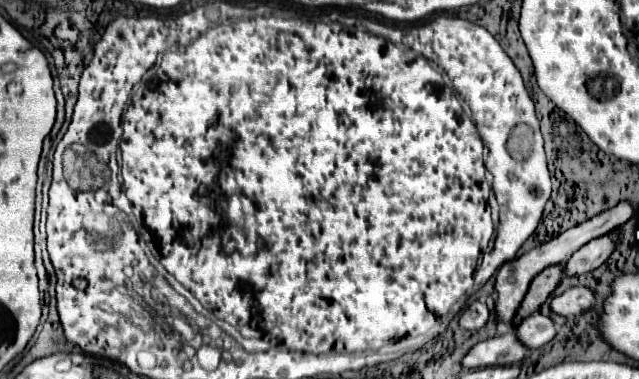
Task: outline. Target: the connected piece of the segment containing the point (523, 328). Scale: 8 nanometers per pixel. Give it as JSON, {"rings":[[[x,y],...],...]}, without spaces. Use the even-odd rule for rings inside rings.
{"rings":[[[534,312],[520,322],[516,334],[530,350],[534,350],[548,344],[556,336],[556,324],[550,316]]]}

